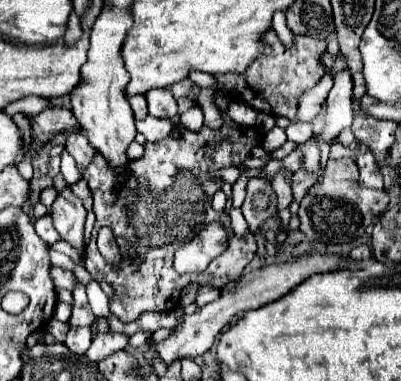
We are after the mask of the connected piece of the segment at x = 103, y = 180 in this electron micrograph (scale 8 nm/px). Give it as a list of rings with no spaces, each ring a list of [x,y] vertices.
[[[217,92],[215,104],[223,118],[221,128],[213,130],[207,124],[203,124],[201,130],[193,132],[185,130],[183,126],[177,126],[173,130],[175,134],[169,134],[167,138],[153,144],[147,142],[145,154],[137,160],[129,160],[123,184],[119,182],[109,162],[101,158],[101,154],[93,158],[93,162],[83,174],[89,182],[89,190],[93,196],[93,212],[97,216],[93,234],[97,234],[101,226],[109,226],[115,232],[117,244],[123,254],[129,254],[129,250],[137,250],[137,254],[141,254],[141,262],[125,262],[119,270],[113,270],[105,264],[103,256],[99,254],[95,236],[91,236],[91,242],[87,244],[89,248],[85,250],[85,268],[93,274],[95,280],[105,278],[105,282],[109,282],[115,288],[115,298],[109,302],[109,310],[125,324],[137,320],[137,316],[143,310],[175,310],[179,304],[179,294],[189,282],[199,282],[203,286],[225,290],[231,282],[239,280],[245,266],[255,256],[257,244],[247,242],[245,236],[237,238],[227,225],[225,228],[228,232],[229,246],[223,254],[213,259],[205,272],[197,276],[183,276],[173,270],[175,250],[189,242],[191,236],[197,236],[203,224],[217,219],[222,221],[222,214],[209,207],[209,198],[217,190],[221,190],[223,180],[211,174],[219,168],[243,164],[253,156],[253,148],[263,144],[263,136],[255,126],[241,126],[229,116],[225,116],[229,104],[225,94]]]

